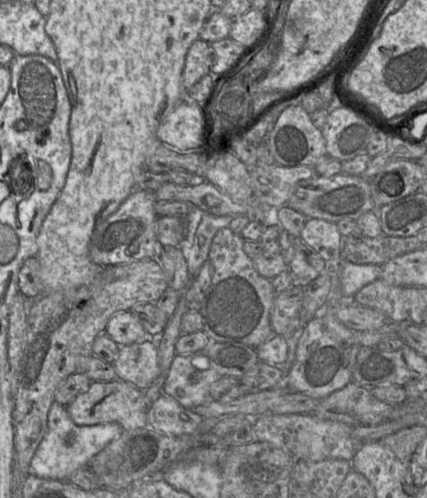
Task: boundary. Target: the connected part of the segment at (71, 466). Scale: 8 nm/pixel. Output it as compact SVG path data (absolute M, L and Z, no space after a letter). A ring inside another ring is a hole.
M54 401L48 413L47 432L30 462L30 474L44 479L68 481L76 470L87 467L97 453L122 433L123 428L117 422L79 426L70 418L66 406Z

